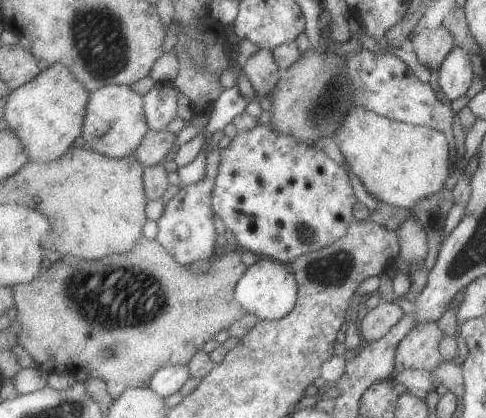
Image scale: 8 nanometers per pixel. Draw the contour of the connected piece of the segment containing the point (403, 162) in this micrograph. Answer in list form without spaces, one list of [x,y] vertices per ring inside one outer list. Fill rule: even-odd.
[[[353,105],[342,126],[332,136],[338,142],[347,166],[370,195],[391,206],[414,208],[422,200],[446,186],[452,169],[448,165],[449,137],[422,125],[402,123]]]

